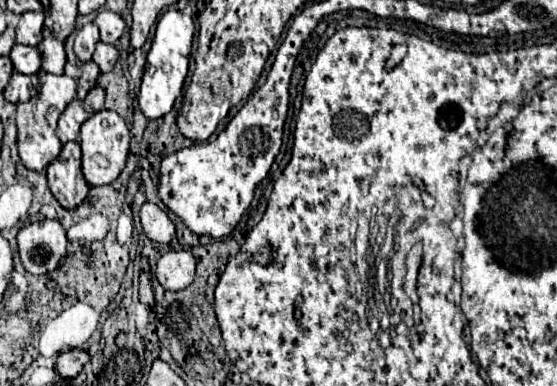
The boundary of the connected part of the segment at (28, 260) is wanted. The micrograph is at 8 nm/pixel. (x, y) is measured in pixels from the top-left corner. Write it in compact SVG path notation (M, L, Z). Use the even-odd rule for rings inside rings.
M45 219L23 227L17 233L23 267L33 275L45 275L57 269L67 253L65 229L57 219Z

